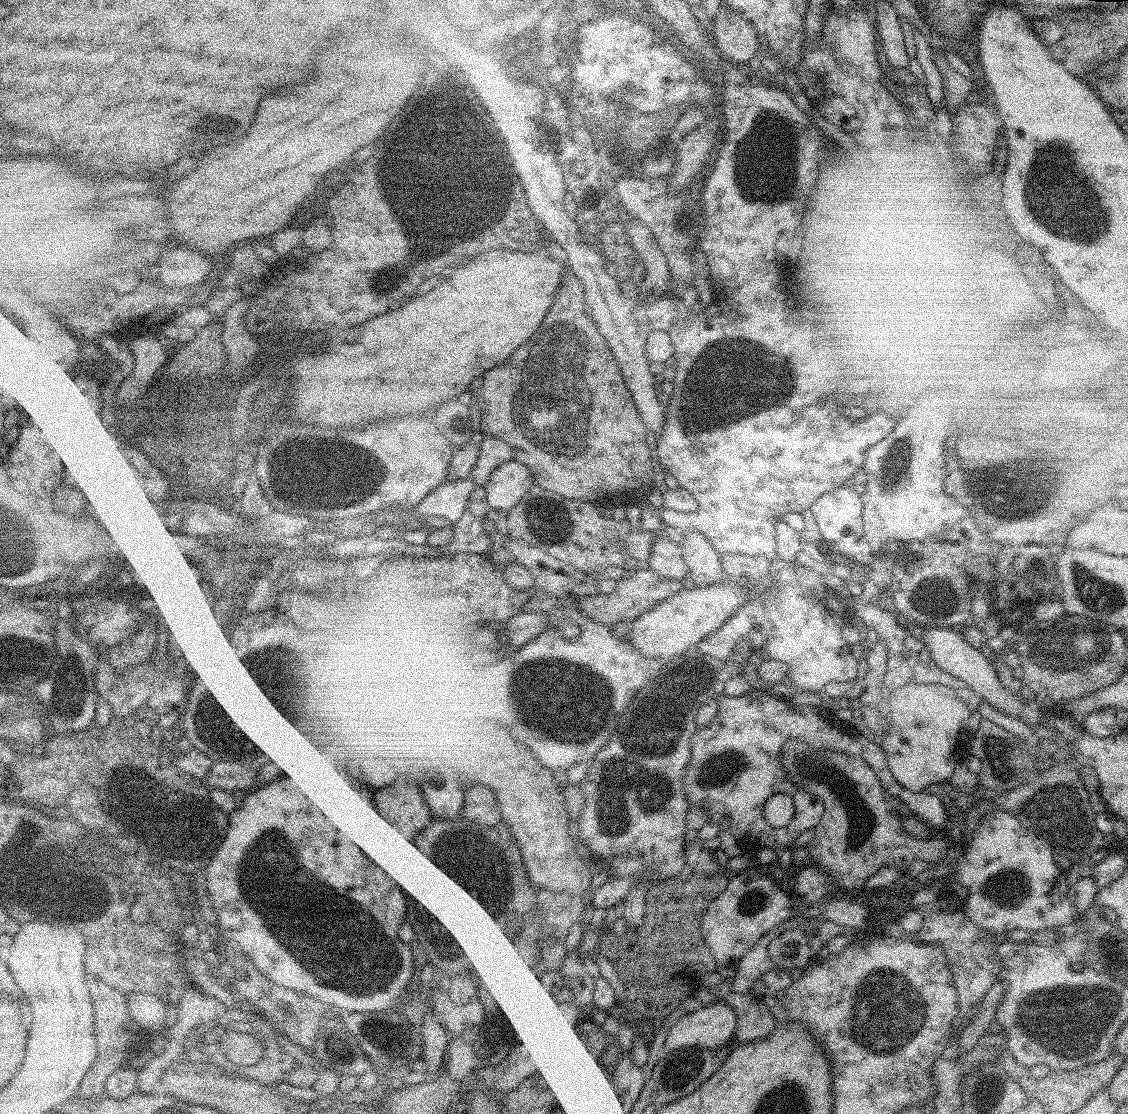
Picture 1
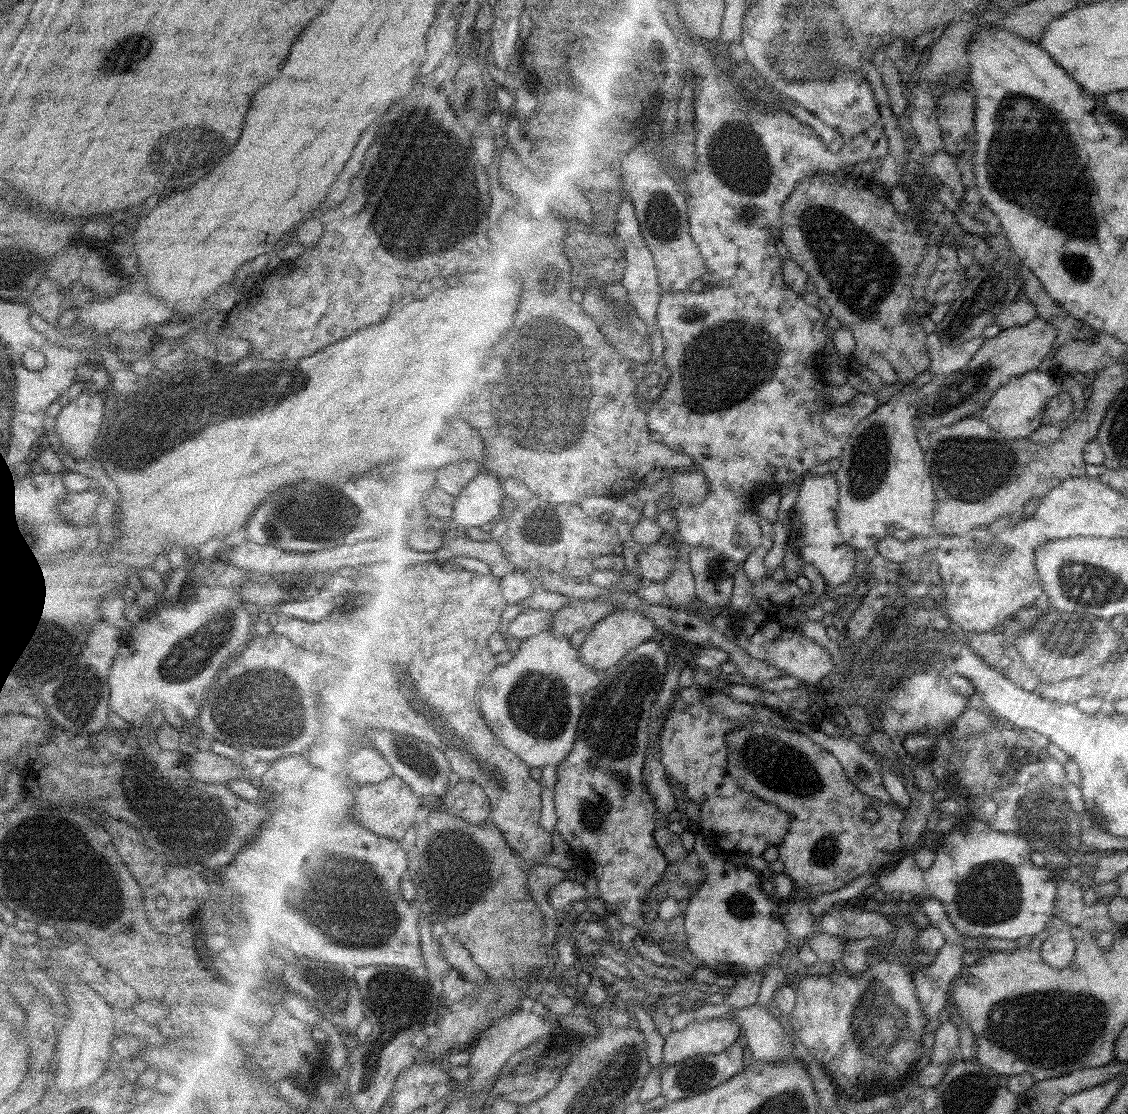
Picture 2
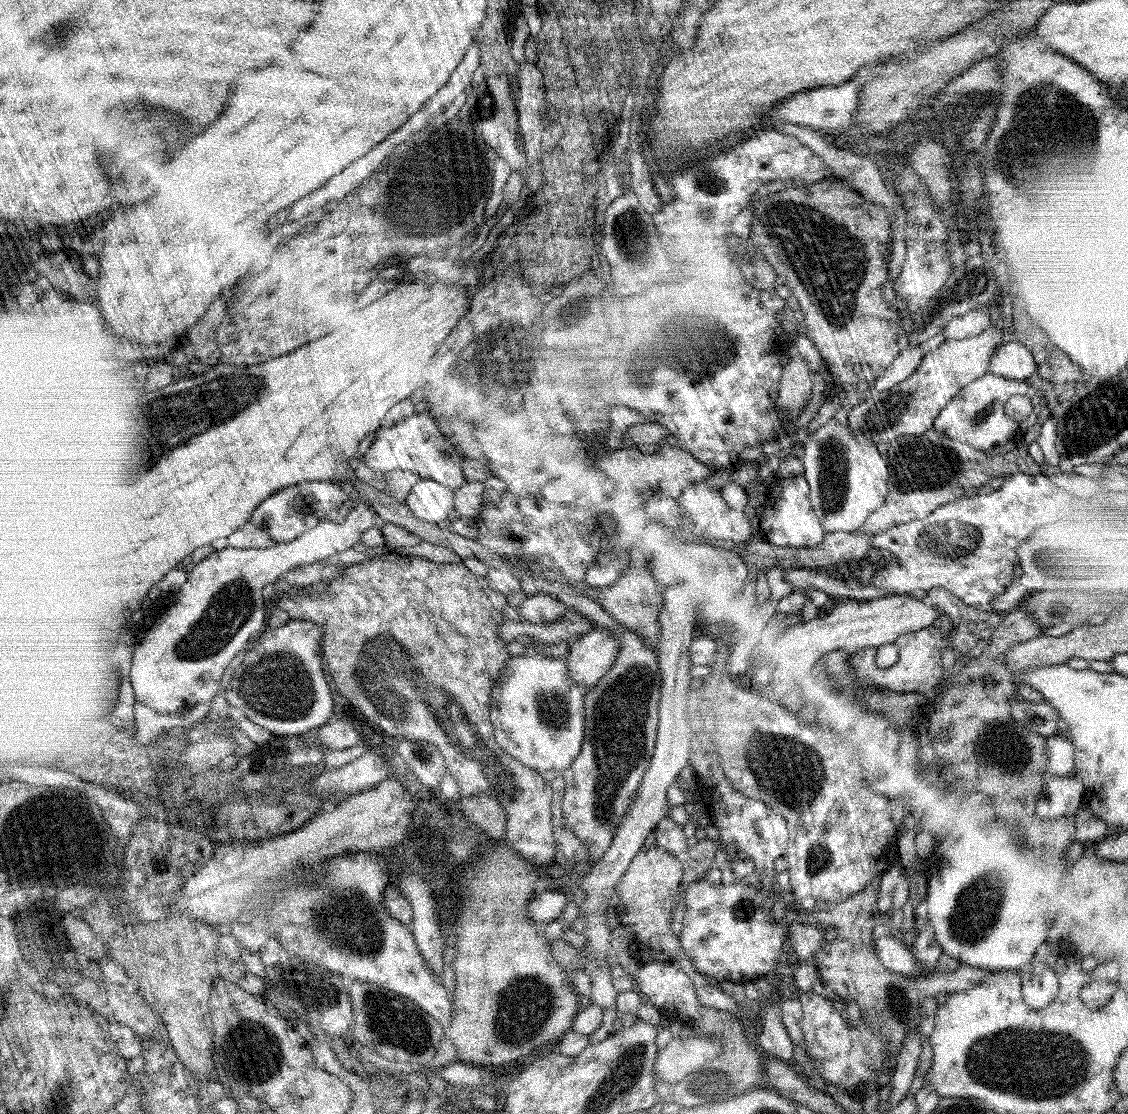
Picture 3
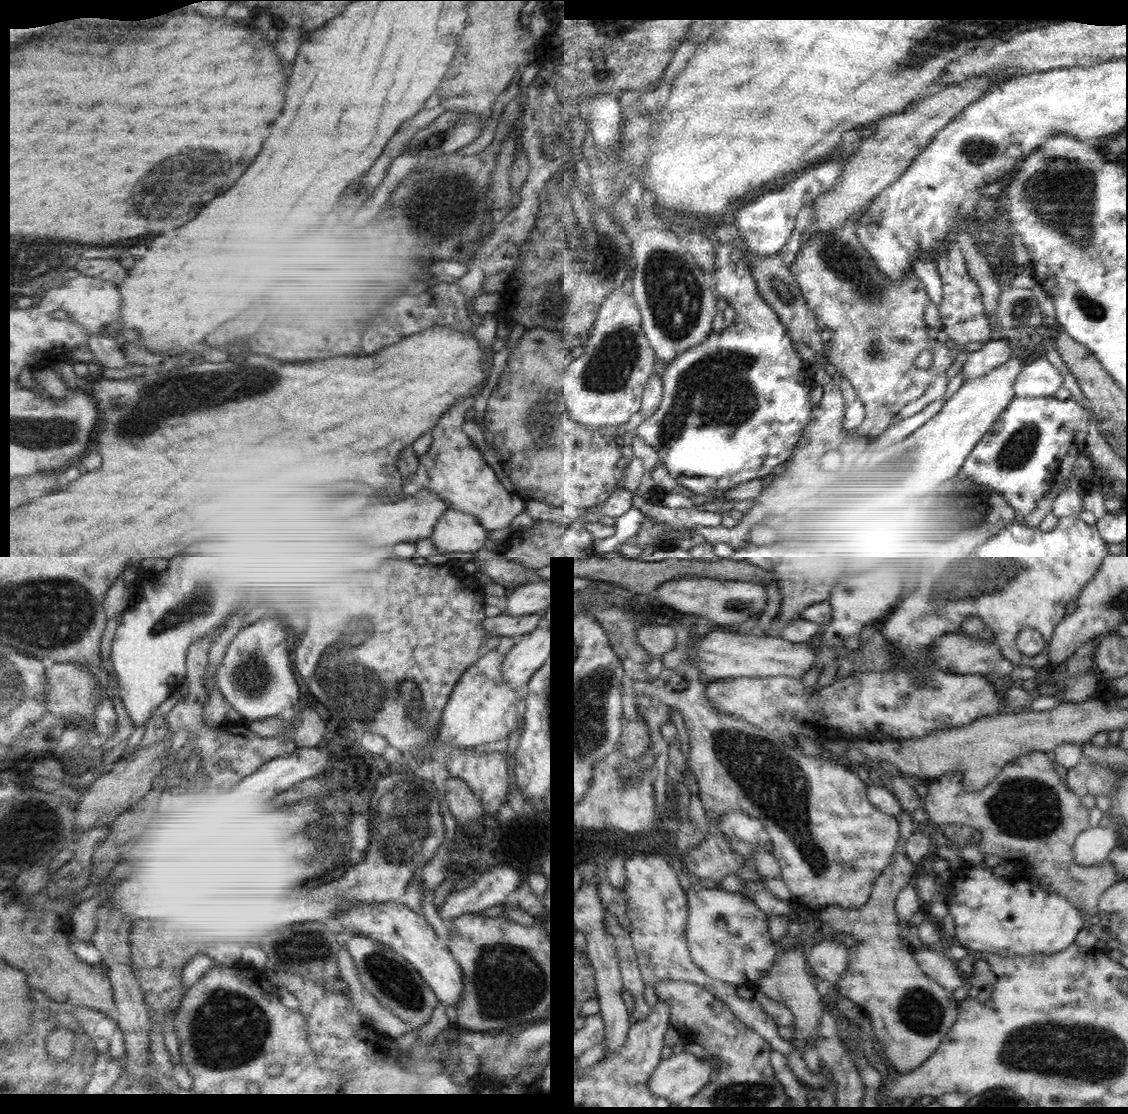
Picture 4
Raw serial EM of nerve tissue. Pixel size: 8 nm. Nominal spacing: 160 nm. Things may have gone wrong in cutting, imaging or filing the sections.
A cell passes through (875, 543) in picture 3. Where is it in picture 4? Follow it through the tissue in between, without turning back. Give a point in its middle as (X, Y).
(1022, 568)

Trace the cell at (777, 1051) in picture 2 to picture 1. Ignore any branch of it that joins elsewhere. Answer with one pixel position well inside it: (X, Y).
(755, 1023)

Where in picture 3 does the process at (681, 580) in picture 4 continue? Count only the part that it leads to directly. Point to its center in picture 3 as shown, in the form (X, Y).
(727, 572)

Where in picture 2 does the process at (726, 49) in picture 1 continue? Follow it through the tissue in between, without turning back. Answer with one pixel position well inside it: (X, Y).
(701, 6)

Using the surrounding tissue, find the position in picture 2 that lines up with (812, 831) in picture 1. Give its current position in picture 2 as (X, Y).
(787, 833)

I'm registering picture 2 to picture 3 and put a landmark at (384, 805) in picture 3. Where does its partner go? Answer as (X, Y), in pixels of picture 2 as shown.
(378, 802)

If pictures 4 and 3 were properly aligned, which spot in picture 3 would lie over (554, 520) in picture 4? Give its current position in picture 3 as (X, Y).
(526, 490)

